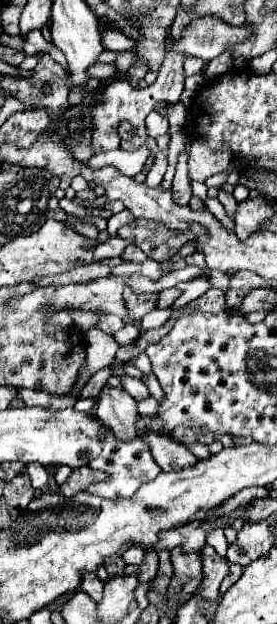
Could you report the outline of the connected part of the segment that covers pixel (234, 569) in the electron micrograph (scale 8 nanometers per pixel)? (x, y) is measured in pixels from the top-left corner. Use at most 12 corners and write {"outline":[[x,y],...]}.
{"outline":[[229,562],[229,575],[223,579],[219,593],[227,591],[239,577],[243,567]]}

